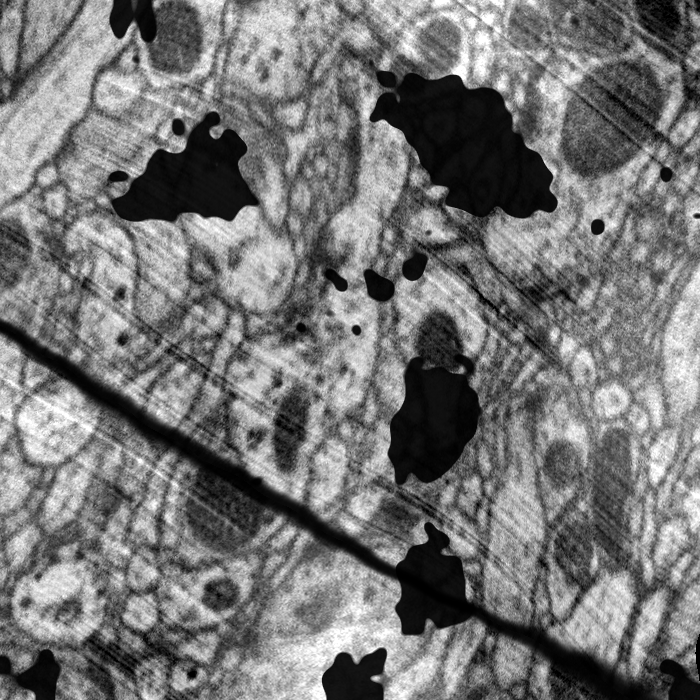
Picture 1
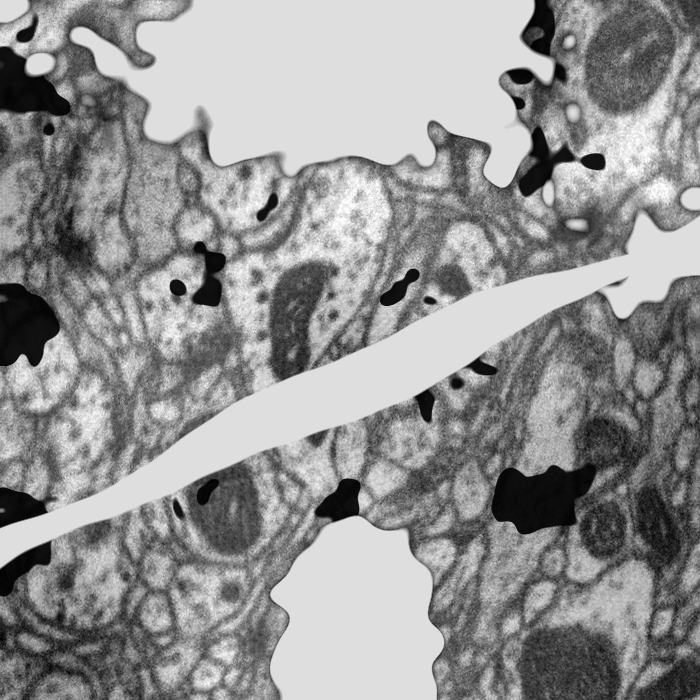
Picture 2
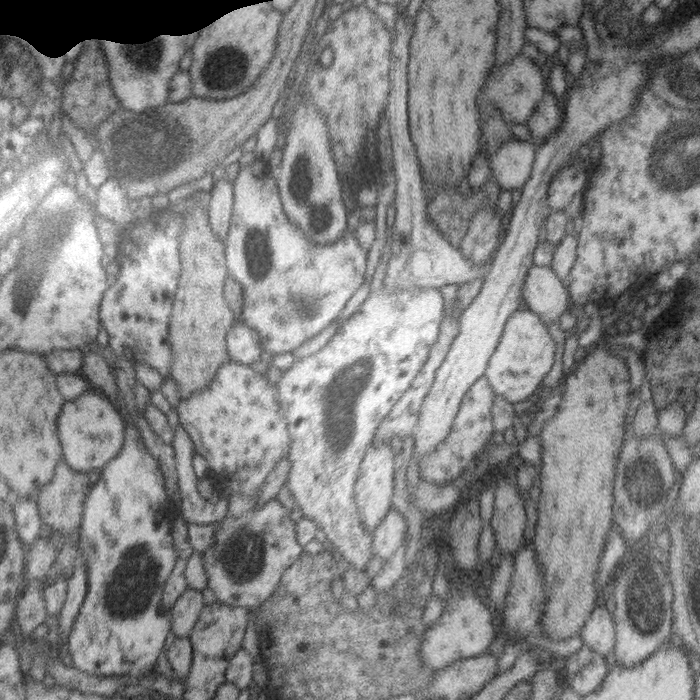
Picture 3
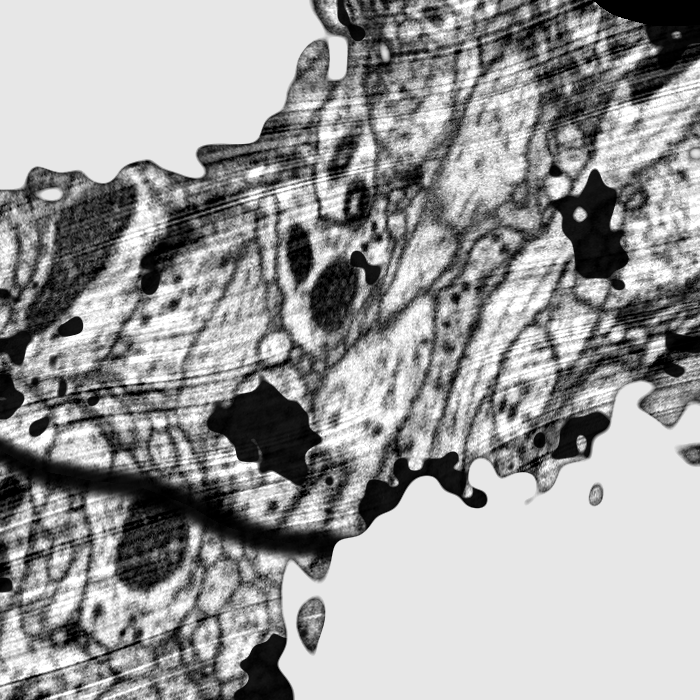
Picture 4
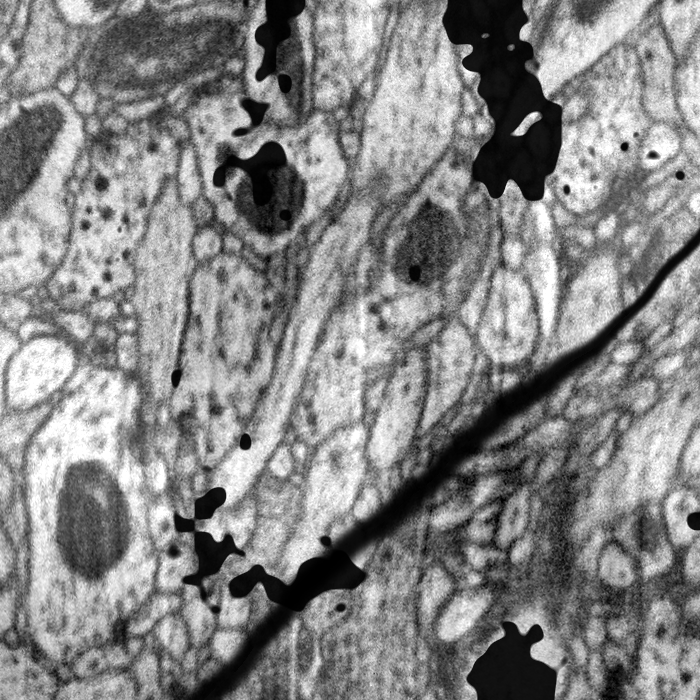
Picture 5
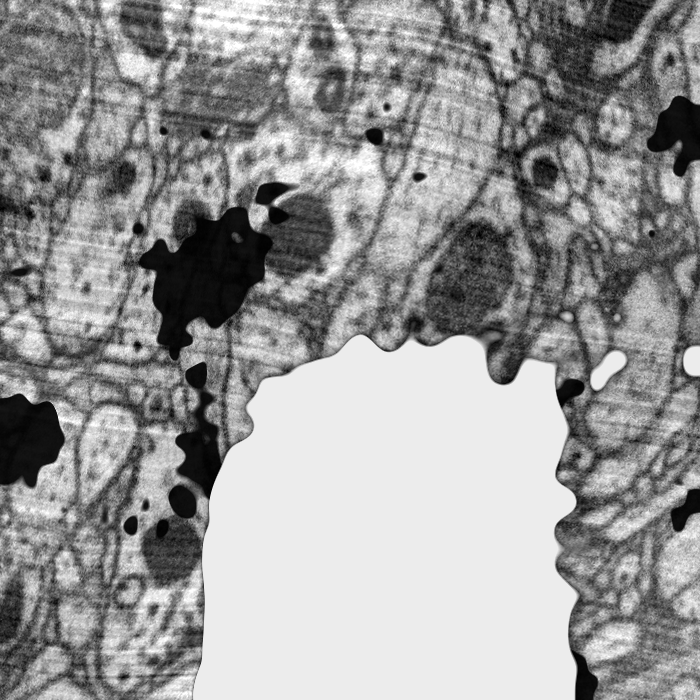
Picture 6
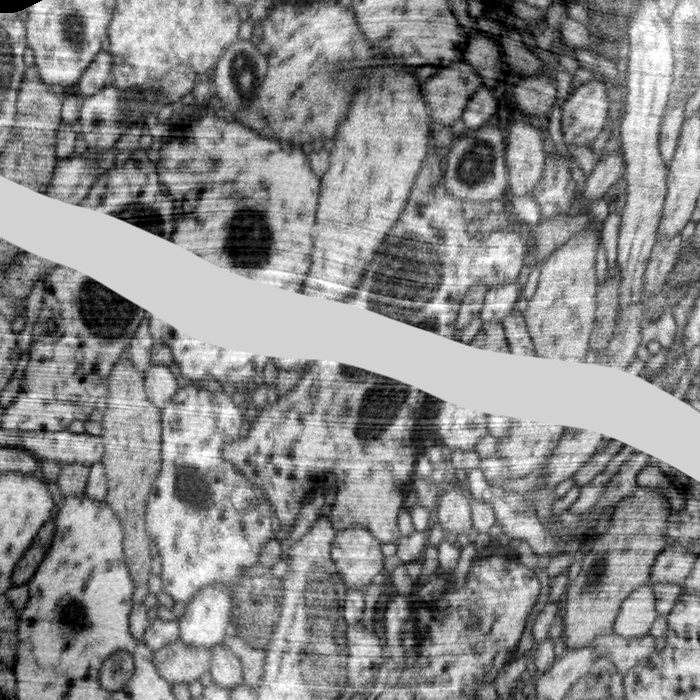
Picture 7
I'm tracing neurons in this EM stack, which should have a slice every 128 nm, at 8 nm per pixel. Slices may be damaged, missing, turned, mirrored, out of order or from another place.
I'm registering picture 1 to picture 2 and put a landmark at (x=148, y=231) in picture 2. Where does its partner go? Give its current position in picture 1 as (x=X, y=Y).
(x=152, y=336)

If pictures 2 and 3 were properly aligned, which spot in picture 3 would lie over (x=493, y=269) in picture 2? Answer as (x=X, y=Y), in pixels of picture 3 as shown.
(x=544, y=347)

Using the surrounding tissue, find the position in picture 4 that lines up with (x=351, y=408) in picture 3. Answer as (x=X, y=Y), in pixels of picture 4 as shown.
(x=366, y=435)

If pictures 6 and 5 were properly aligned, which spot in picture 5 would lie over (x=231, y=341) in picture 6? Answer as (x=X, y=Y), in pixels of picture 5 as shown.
(x=196, y=298)

